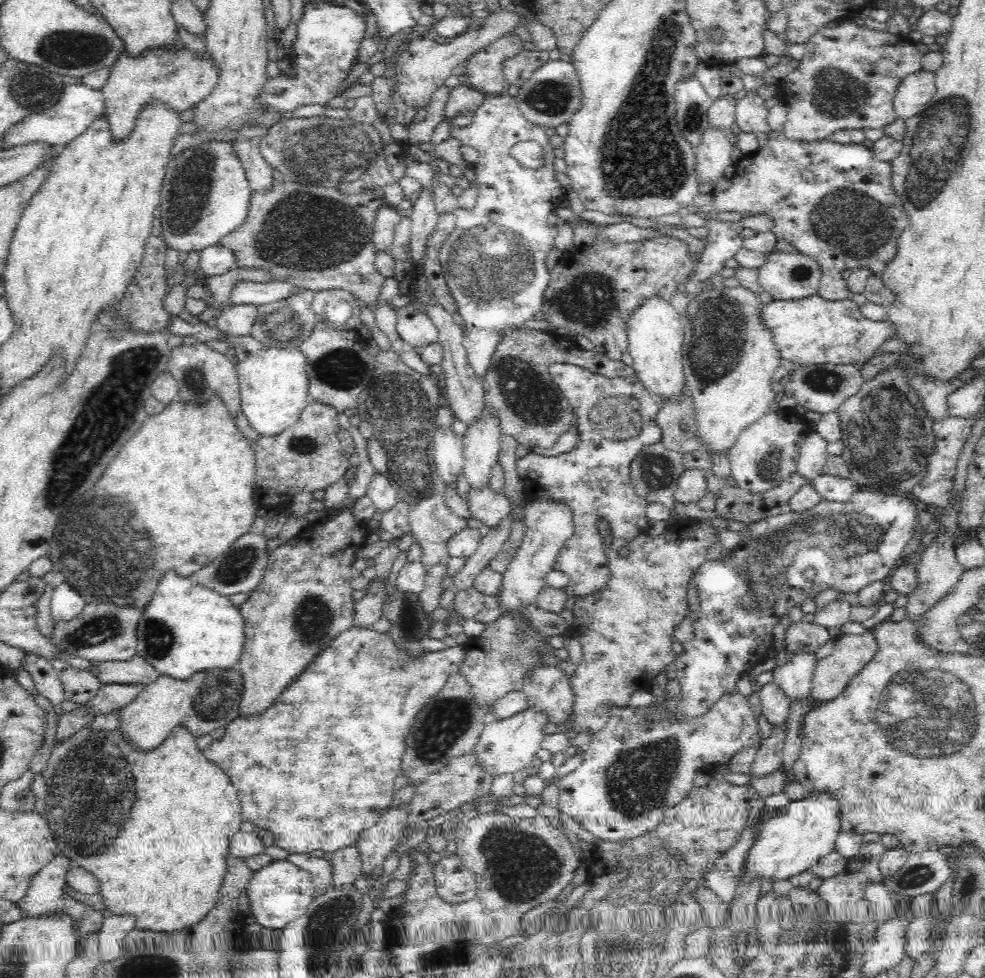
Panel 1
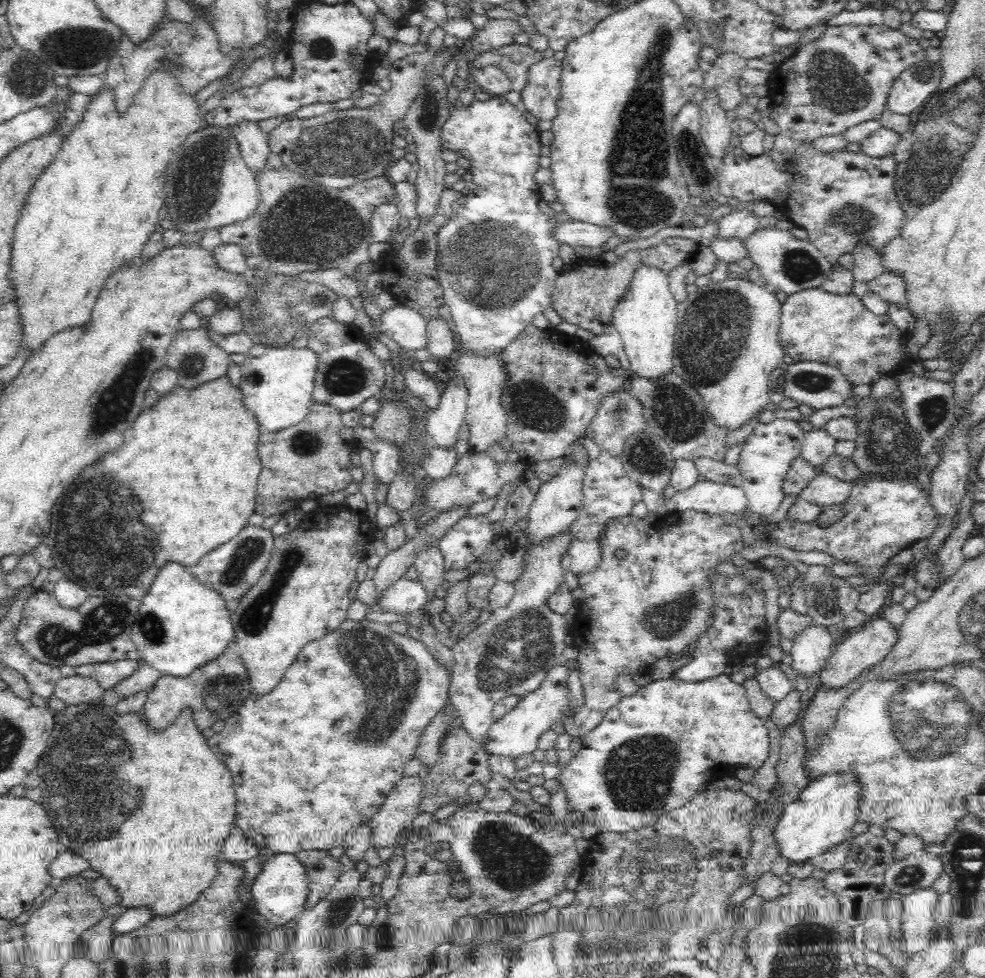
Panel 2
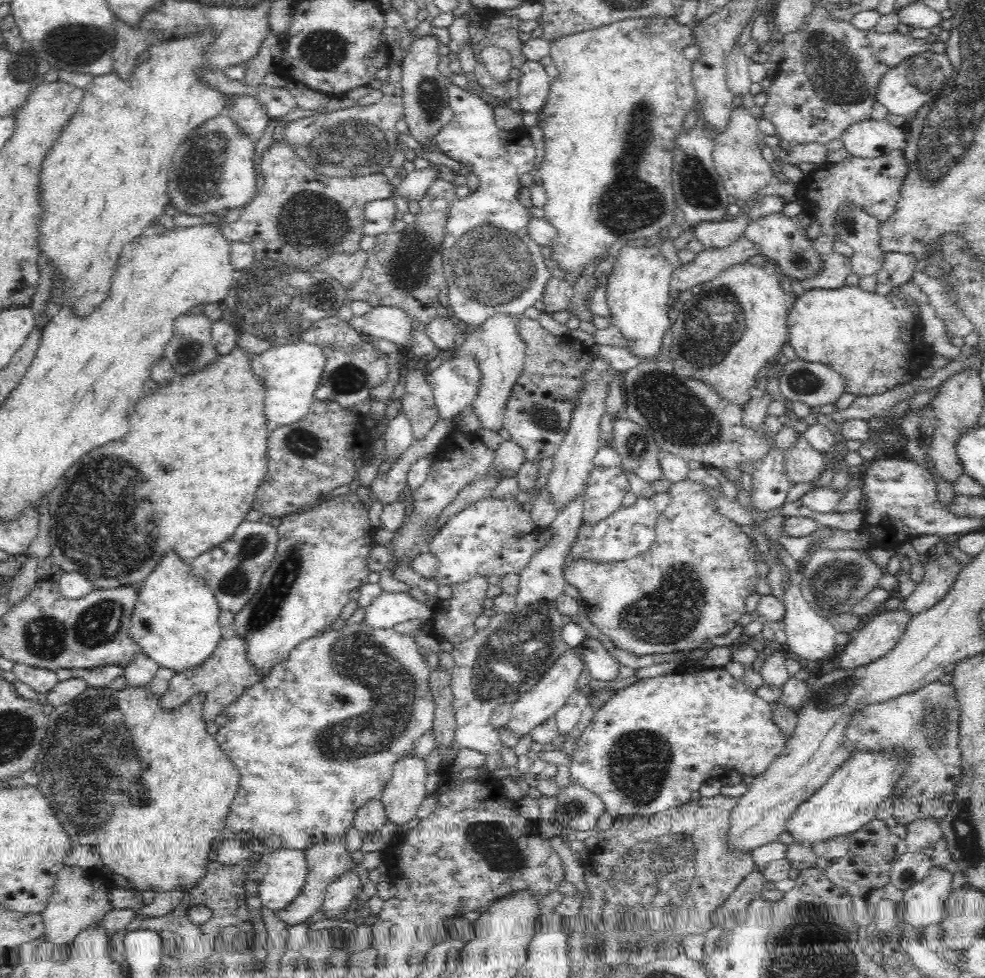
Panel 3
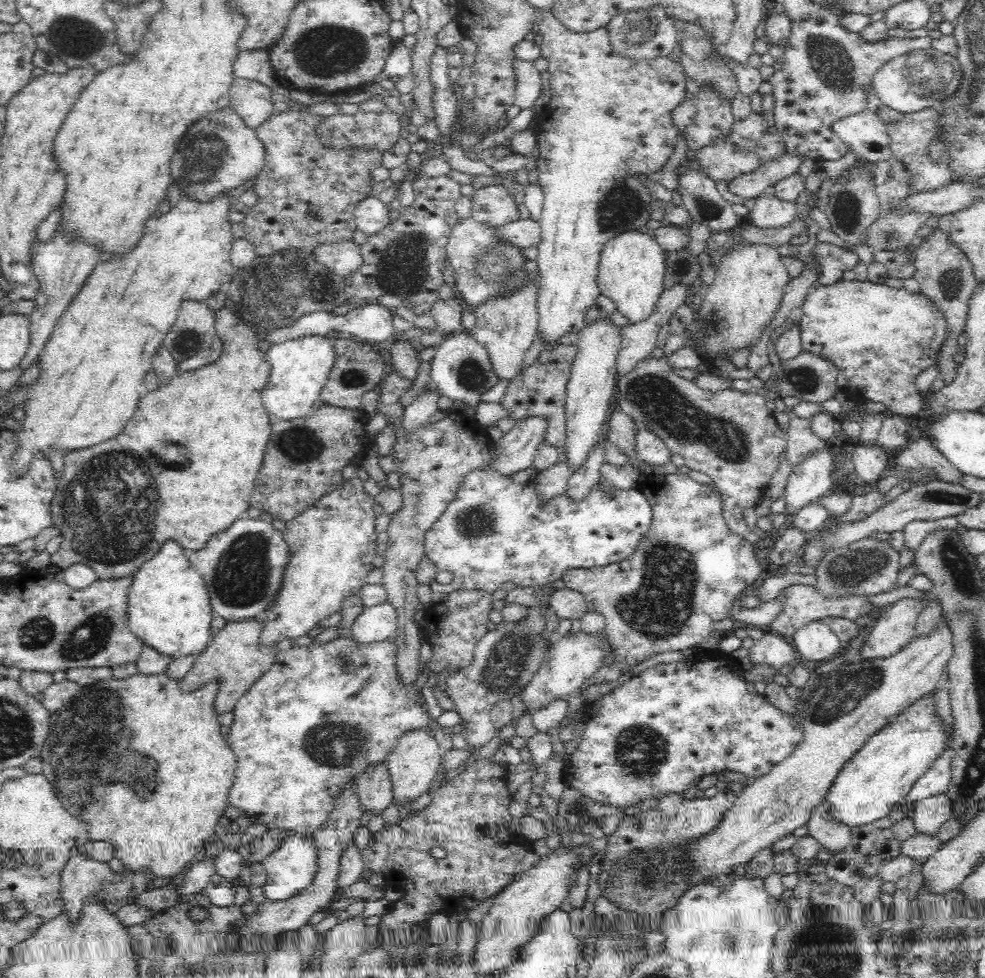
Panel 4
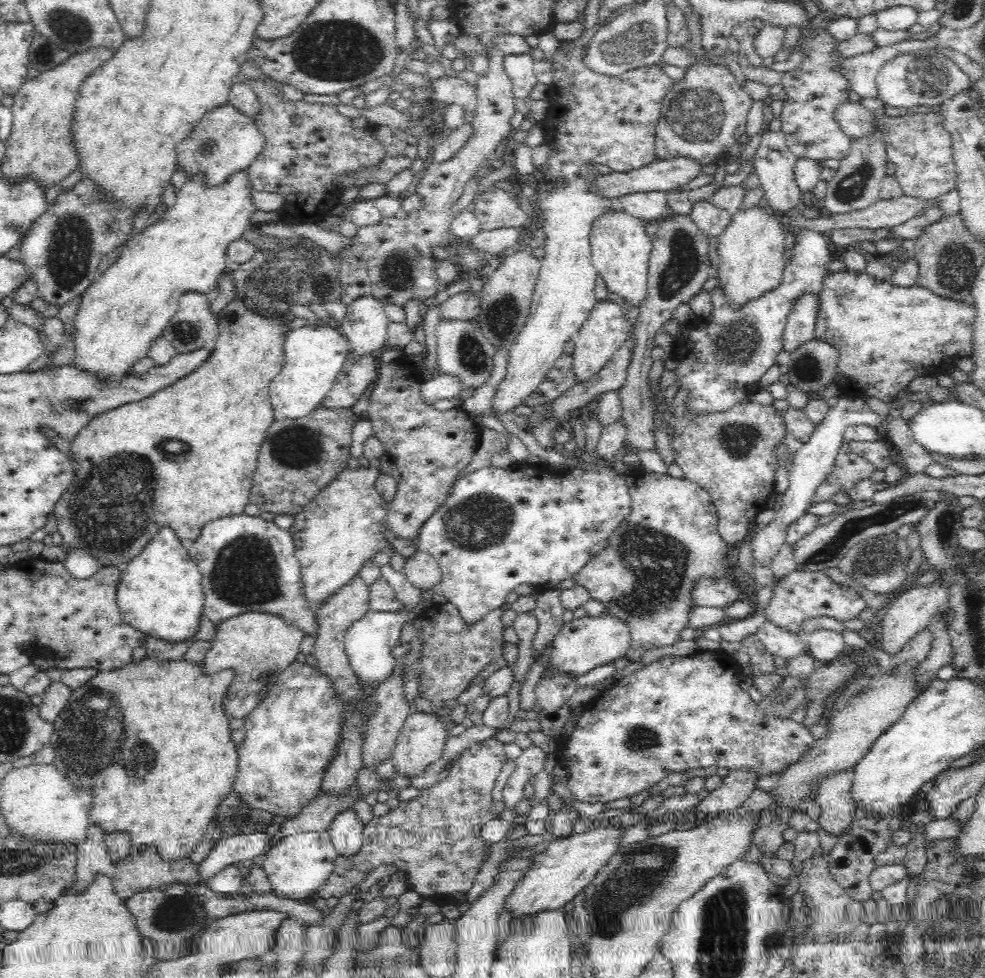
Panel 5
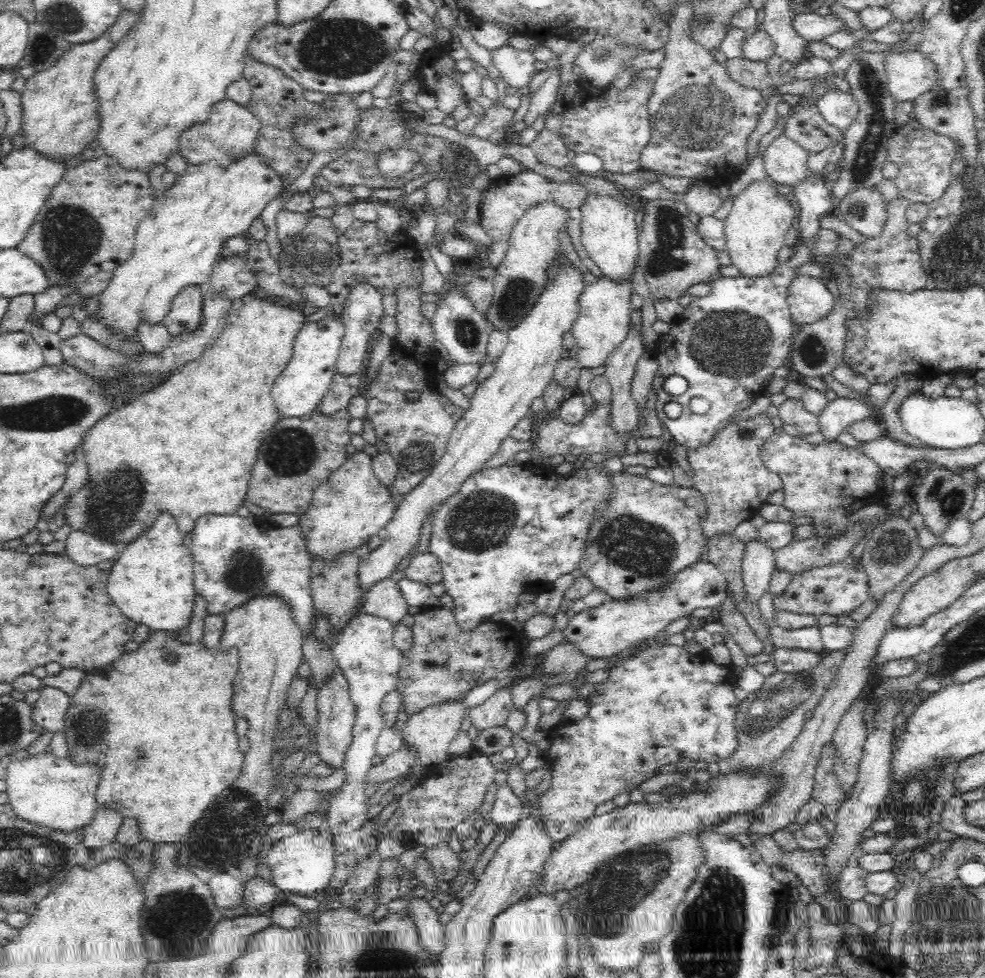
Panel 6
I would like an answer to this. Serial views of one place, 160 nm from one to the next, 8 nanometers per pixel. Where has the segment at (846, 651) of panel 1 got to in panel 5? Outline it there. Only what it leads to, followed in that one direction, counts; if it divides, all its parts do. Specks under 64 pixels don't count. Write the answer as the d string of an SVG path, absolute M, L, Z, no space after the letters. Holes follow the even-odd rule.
M934 580L924 586L914 586L914 588L900 595L887 608L886 616L883 617L882 630L880 630L880 644L888 654L894 655L906 644L912 640L916 634L927 629L931 619L941 610L946 608L948 599L947 585L944 582Z

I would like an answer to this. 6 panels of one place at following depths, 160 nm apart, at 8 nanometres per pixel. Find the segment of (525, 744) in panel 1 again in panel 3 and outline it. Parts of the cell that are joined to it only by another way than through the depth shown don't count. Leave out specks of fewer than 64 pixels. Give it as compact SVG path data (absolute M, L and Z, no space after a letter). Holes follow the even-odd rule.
M582 647L571 648L546 670L545 675L527 693L521 694L516 701L511 703L512 716L508 721L507 728L515 732L519 737L533 731L538 724L542 724L548 716L552 716L559 711L568 700L568 697L576 691L576 681L585 666L585 655Z

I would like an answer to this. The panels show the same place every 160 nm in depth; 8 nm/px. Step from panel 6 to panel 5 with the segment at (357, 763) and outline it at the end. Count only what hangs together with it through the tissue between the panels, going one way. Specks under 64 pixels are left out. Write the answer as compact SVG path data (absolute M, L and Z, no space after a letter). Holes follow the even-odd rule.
M427 603L408 609L403 608L396 612L369 611L355 621L345 635L345 653L349 657L350 668L353 669L356 680L362 685L378 685L386 682L395 671L396 658L392 656L392 649L399 643L402 626L408 620L415 620L427 606ZM354 807L346 808L332 818L328 832L336 853L350 859L362 847L361 833L364 824L360 821Z

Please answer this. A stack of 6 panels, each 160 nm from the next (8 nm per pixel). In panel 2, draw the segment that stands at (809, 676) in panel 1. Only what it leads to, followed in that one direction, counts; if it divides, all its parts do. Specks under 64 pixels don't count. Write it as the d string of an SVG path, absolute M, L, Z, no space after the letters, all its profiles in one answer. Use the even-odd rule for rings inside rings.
M816 622L801 629L792 640L791 667L796 675L809 677L820 671L833 652L834 641L828 628Z

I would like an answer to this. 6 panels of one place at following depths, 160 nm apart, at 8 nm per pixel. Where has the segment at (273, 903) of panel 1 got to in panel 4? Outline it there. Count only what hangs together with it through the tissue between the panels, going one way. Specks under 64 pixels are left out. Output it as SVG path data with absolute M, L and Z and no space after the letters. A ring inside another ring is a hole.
M314 836L284 837L277 850L264 858L261 862L267 873L267 884L263 888L264 895L270 901L282 901L297 896L314 881L318 872L318 848L314 845Z

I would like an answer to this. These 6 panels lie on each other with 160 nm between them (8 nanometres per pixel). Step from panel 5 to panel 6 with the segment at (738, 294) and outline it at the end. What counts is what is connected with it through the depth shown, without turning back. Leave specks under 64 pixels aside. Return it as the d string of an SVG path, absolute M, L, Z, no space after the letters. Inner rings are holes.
M766 176L764 180L754 180L733 198L732 209L723 221L726 237L726 252L732 264L740 270L742 276L754 279L768 276L779 265L776 253L784 245L784 236L792 228L796 218L793 203L780 195L774 179Z

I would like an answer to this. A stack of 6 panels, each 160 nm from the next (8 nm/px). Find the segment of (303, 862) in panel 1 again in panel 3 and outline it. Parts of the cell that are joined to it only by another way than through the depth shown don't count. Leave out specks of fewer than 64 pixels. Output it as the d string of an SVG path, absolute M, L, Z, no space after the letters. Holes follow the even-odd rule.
M342 836L338 841L329 841L313 845L307 848L305 852L309 872L305 886L301 889L301 894L296 896L293 903L285 910L274 913L278 919L283 920L288 926L306 922L310 916L314 916L314 914L320 912L322 906L324 906L324 898L327 896L329 884L336 881L354 864L350 858L352 852L350 852L346 846L346 836Z

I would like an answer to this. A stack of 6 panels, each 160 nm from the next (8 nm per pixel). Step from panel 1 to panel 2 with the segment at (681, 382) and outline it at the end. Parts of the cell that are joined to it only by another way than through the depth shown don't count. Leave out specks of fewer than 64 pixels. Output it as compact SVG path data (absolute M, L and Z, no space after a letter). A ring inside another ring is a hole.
M649 264L637 268L630 280L629 290L621 296L612 315L612 323L620 333L622 345L630 361L629 375L642 379L659 379L673 372L677 306L666 272Z

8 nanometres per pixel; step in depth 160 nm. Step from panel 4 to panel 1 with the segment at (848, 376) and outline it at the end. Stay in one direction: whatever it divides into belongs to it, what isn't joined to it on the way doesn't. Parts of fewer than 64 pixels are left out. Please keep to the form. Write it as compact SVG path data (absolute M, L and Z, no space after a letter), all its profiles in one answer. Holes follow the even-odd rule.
M818 293L798 300L775 300L761 308L764 326L773 334L774 343L781 359L794 363L794 366L810 364L850 364L862 370L871 359L880 355L879 349L887 340L894 338L895 328L887 321L870 320L861 313L861 308L851 298L826 300Z

